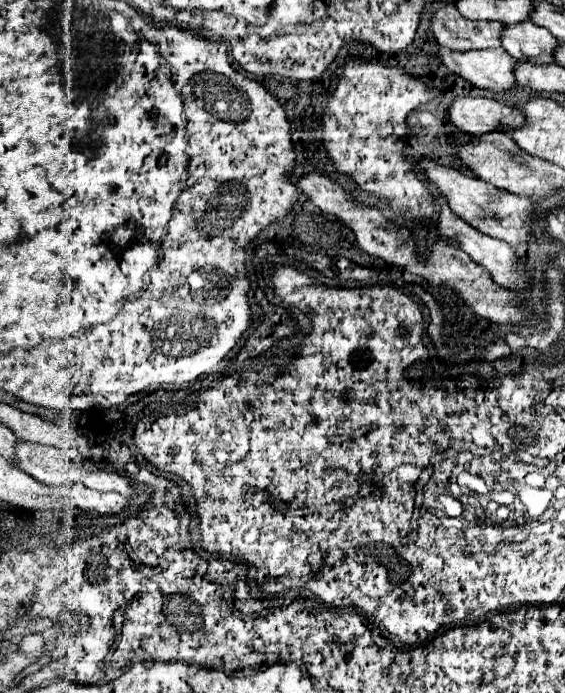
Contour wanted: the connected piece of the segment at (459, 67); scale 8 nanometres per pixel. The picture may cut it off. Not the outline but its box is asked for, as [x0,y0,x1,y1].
[437,47,515,91]

